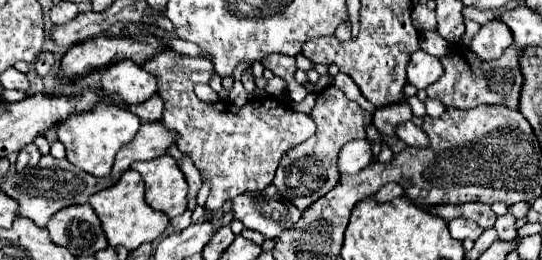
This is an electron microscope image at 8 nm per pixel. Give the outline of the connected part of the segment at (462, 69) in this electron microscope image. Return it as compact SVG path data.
M460 43L450 47L452 47L452 53L440 59L446 73L426 89L428 97L436 97L446 107L458 107L458 109L472 109L478 105L504 105L508 109L518 109L522 73L518 63L520 49L516 45L508 47L500 59L494 59L490 63L480 61L470 49L462 47Z

